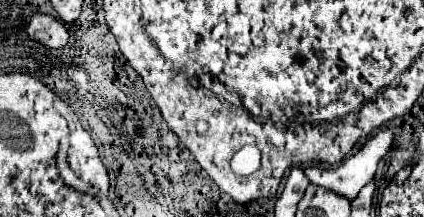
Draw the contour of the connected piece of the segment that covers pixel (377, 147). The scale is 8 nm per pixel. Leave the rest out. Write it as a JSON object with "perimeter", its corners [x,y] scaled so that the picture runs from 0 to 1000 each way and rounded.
{"perimeter":[[[901,594],[877,641],[868,641],[840,714],[830,714],[797,770],[722,770],[717,797],[731,843],[788,880],[821,926],[835,926],[849,871],[882,825],[887,760],[910,714],[920,668],[925,604]]]}

